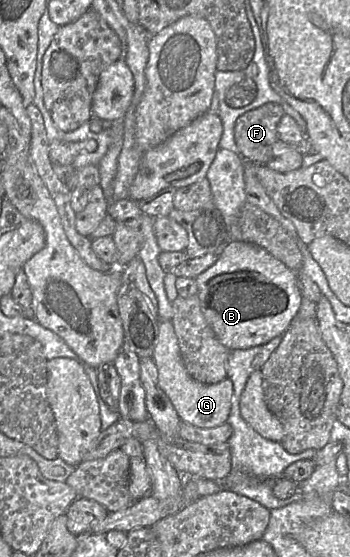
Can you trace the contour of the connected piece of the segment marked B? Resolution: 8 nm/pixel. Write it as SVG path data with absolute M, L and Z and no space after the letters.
M252 243L227 244L218 260L196 278L201 310L217 339L228 349L248 349L282 336L295 319L302 294L295 271Z

